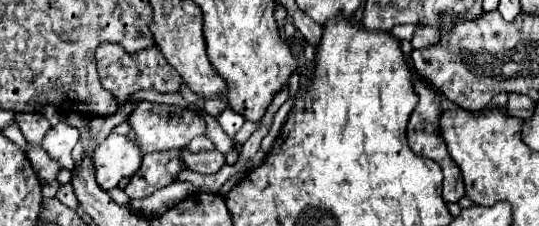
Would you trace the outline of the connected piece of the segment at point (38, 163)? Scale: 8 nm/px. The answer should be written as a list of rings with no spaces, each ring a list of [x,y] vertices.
[[[26,143],[26,157],[30,159],[38,177],[42,179],[44,197],[54,197],[60,187],[56,181],[56,175],[60,171],[58,163],[52,163],[52,159],[46,155],[46,151],[42,151],[40,145],[32,145],[32,143]]]

